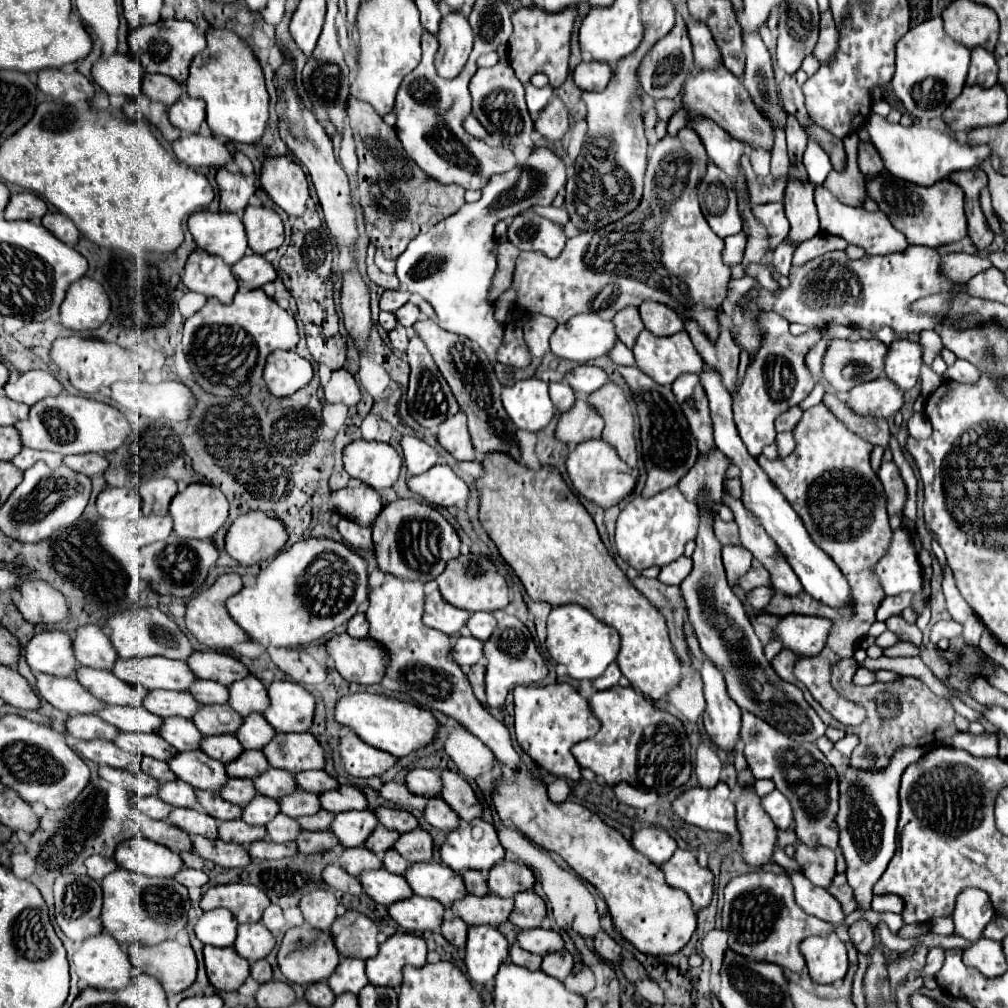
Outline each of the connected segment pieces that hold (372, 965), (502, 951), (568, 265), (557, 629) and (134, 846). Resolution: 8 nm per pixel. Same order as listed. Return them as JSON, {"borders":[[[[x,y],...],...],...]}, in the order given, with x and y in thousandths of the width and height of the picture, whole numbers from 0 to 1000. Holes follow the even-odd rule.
{"borders":[[[[392,926],[376,938],[376,945],[364,951],[364,969],[368,977],[386,977],[396,981],[400,957],[420,959],[424,938],[420,930],[408,926]]],[[[489,918],[465,920],[461,938],[463,967],[471,975],[485,975],[503,951],[503,932]]],[[[680,126],[672,136],[656,138],[644,154],[644,164],[640,172],[640,189],[638,199],[632,209],[622,215],[594,227],[576,231],[568,237],[563,237],[561,247],[553,257],[545,257],[537,251],[517,251],[513,255],[509,281],[507,285],[513,289],[511,303],[523,311],[537,311],[541,314],[551,316],[553,320],[561,320],[574,311],[592,311],[598,316],[606,316],[620,303],[636,303],[638,299],[652,299],[668,305],[674,313],[689,316],[701,334],[711,336],[713,330],[713,305],[721,293],[723,281],[723,263],[715,259],[717,237],[713,237],[701,223],[693,199],[691,199],[691,184],[701,170],[701,152],[693,138],[693,134]],[[648,249],[652,249],[654,259],[644,259],[644,251],[648,257]]],[[[574,600],[549,602],[543,614],[543,646],[553,658],[563,662],[564,672],[586,676],[610,656],[614,648],[614,628]]],[[[132,830],[116,838],[114,854],[122,862],[148,870],[172,870],[182,860],[182,854],[176,846],[144,830]]]]}

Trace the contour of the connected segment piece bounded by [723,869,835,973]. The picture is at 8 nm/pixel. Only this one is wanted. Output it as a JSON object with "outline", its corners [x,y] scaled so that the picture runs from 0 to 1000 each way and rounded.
{"outline":[[[757,862],[733,868],[719,880],[717,922],[723,926],[723,939],[727,943],[769,955],[791,965],[795,965],[799,959],[799,949],[793,943],[793,936],[803,928],[818,928],[828,924],[820,914],[801,908],[789,896],[787,878],[781,866],[767,866]]]}

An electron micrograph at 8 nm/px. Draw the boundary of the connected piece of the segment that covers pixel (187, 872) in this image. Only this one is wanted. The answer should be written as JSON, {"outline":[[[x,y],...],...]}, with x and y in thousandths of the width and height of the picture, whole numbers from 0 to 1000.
{"outline":[[[184,860],[174,868],[174,872],[180,874],[180,878],[184,878],[184,880],[201,880],[205,876],[205,866]]]}

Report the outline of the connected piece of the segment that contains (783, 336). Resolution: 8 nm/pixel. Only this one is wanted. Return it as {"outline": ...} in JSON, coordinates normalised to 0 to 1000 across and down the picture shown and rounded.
{"outline":[[[767,309],[755,311],[755,322],[759,322],[759,342],[755,342],[755,346],[751,348],[751,358],[745,358],[745,362],[741,364],[737,382],[727,394],[727,412],[731,428],[743,451],[747,453],[753,453],[757,443],[769,438],[769,414],[779,410],[783,404],[793,402],[805,390],[809,378],[799,362],[799,352],[803,344],[807,344],[814,336],[813,326],[803,326],[801,330],[787,334],[783,330],[783,320]]]}

